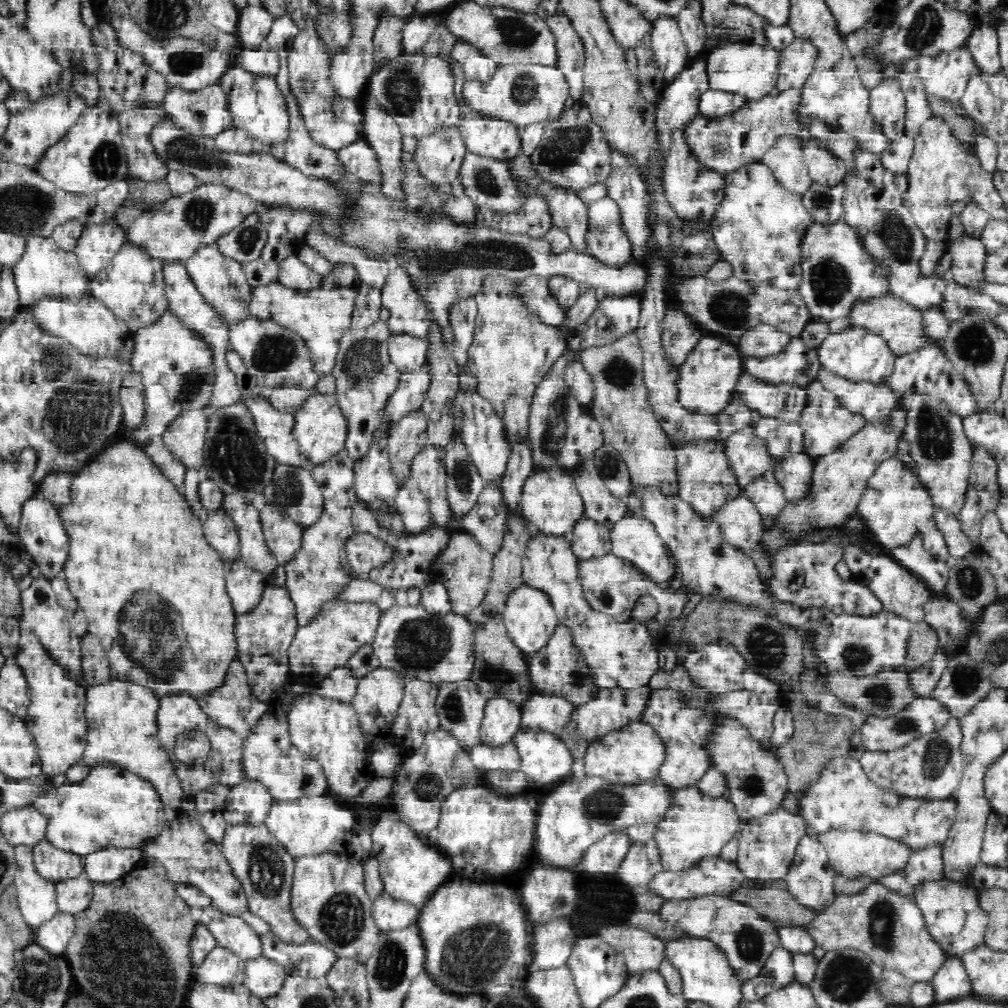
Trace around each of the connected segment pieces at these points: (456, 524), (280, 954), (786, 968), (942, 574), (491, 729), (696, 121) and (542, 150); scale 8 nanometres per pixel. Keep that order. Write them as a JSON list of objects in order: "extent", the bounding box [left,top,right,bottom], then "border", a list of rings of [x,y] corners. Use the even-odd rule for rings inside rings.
[{"extent":[446,482,509,554],"border":[[[490,482],[480,492],[476,506],[461,517],[454,515],[446,529],[450,535],[459,531],[469,533],[488,551],[498,554],[502,550],[502,544],[504,544],[508,516],[509,512],[506,509],[506,505],[504,505],[504,499],[502,499],[502,492],[500,492],[498,483]]]},{"extent":[259,932,337,977],"border":[[[272,932],[259,935],[259,939],[261,955],[280,964],[287,977],[325,977],[337,959],[335,952],[313,941],[293,945],[280,940]]]},{"extent":[741,946,795,1001],"border":[[[777,946],[761,968],[760,974],[742,983],[741,998],[744,1001],[760,1000],[768,993],[780,990],[793,981],[795,970],[791,952]]]},{"extent":[888,538,949,592],"border":[[[916,538],[910,544],[888,550],[896,561],[926,583],[932,591],[944,592],[949,567],[945,562],[932,558],[923,547],[922,539]]]},{"extent":[480,698,521,748],"border":[[[490,698],[484,708],[480,741],[484,746],[498,748],[513,742],[521,728],[520,706],[504,698]]]},{"extent":[683,88,811,177],"border":[[[792,88],[774,97],[768,94],[756,101],[749,100],[740,110],[727,115],[696,115],[683,129],[690,155],[700,166],[724,177],[747,165],[761,163],[766,152],[774,148],[782,136],[794,136],[803,143],[811,142],[808,124],[795,122],[799,96],[799,89]]]},{"extent":[532,100,612,194],"border":[[[582,100],[575,101],[571,108],[563,109],[559,118],[552,122],[553,125],[546,128],[543,134],[544,140],[540,140],[536,152],[532,154],[538,173],[556,185],[572,189],[576,194],[582,194],[594,184],[606,184],[612,170],[611,148],[588,105]]]}]

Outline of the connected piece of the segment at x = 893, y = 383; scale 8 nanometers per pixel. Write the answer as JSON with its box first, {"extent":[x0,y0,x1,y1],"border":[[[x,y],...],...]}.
{"extent":[885,345,976,420],"border":[[[934,345],[922,347],[917,352],[898,357],[895,361],[894,372],[885,384],[896,395],[896,398],[924,394],[945,401],[950,407],[950,411],[963,420],[976,414],[976,399],[972,397],[968,383],[960,377],[942,349]]]}

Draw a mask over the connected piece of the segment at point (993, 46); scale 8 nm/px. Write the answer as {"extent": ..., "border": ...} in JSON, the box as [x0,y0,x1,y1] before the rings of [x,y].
{"extent":[966,24,1000,76],"border":[[[994,24],[976,25],[976,30],[966,42],[966,48],[976,68],[980,68],[984,76],[1000,73],[999,42]]]}

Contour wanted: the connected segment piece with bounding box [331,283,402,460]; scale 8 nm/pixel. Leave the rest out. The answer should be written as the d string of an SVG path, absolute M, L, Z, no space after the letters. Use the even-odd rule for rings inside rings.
M361 283L354 299L350 328L342 335L332 376L336 378L336 401L348 423L345 447L358 460L365 455L374 430L386 424L383 409L386 400L398 389L401 372L391 361L387 323L380 319L381 289Z

